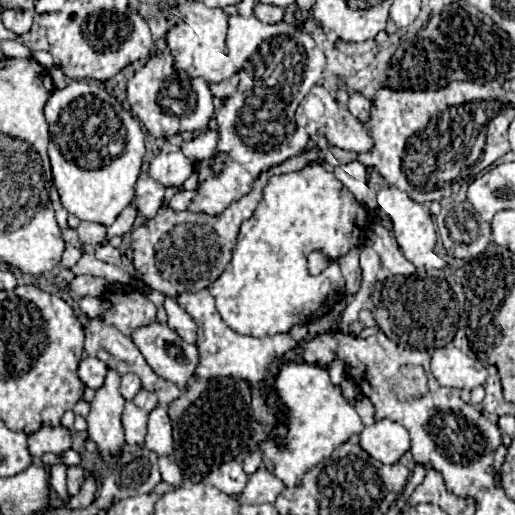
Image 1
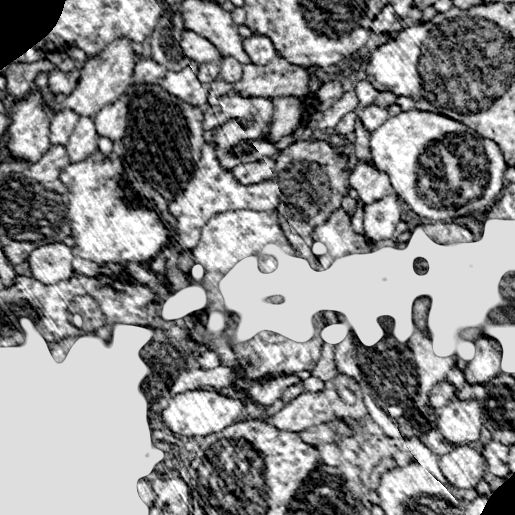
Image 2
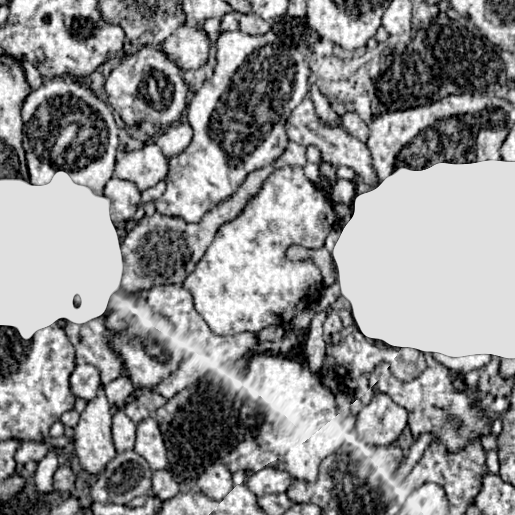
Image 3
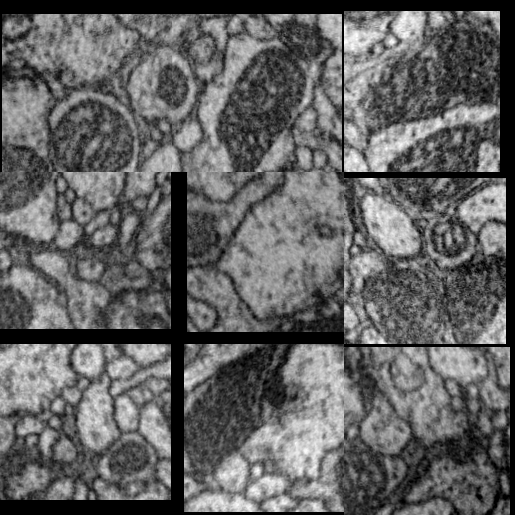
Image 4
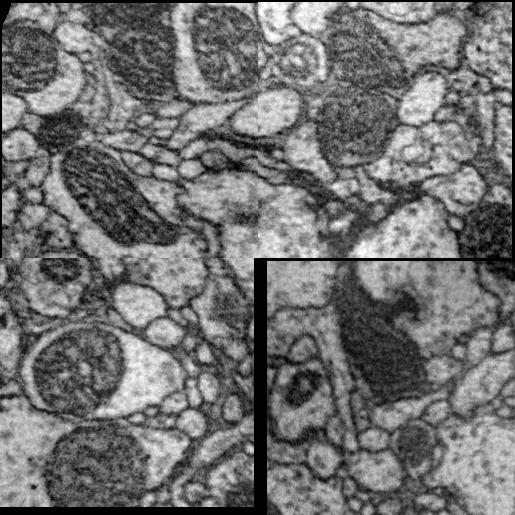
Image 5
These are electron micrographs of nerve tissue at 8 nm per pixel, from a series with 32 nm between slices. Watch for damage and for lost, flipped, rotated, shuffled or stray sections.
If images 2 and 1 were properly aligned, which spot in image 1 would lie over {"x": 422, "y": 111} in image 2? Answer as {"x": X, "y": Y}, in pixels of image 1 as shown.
{"x": 59, "y": 194}

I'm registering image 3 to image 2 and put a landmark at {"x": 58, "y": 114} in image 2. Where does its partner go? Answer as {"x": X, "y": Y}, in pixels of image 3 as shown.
{"x": 265, "y": 514}

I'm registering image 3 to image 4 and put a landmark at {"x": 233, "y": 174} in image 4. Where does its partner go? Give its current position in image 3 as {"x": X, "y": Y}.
{"x": 205, "y": 199}

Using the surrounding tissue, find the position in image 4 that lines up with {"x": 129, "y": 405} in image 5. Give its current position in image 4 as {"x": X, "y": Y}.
{"x": 70, "y": 172}

